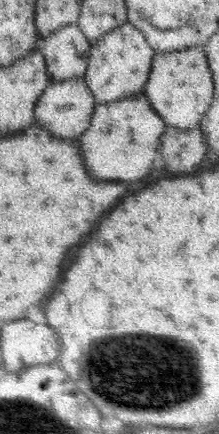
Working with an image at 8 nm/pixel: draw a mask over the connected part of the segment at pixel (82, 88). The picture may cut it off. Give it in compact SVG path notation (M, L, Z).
M83 77L51 81L37 100L35 121L39 123L39 127L43 127L59 139L77 140L89 127L95 105L93 94Z

